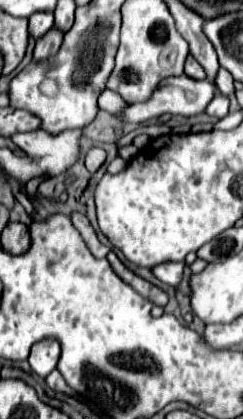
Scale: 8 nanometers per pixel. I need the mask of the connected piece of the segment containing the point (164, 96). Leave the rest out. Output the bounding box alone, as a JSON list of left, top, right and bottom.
[120,74,216,122]

